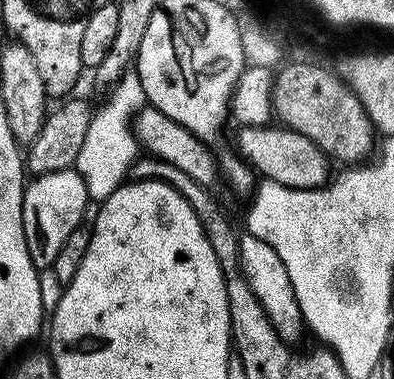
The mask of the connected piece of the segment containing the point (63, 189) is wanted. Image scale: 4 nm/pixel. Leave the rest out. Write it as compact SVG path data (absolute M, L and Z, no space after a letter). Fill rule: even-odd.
M35 167L23 179L21 195L21 223L25 235L25 247L29 251L29 259L40 267L54 266L57 250L65 235L74 225L80 224L79 212L83 209L84 182L80 174L71 167Z

